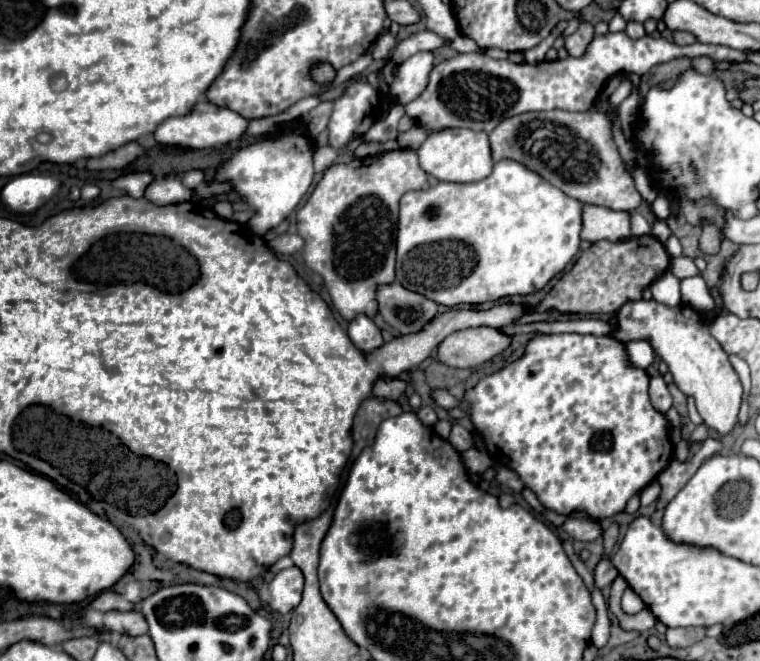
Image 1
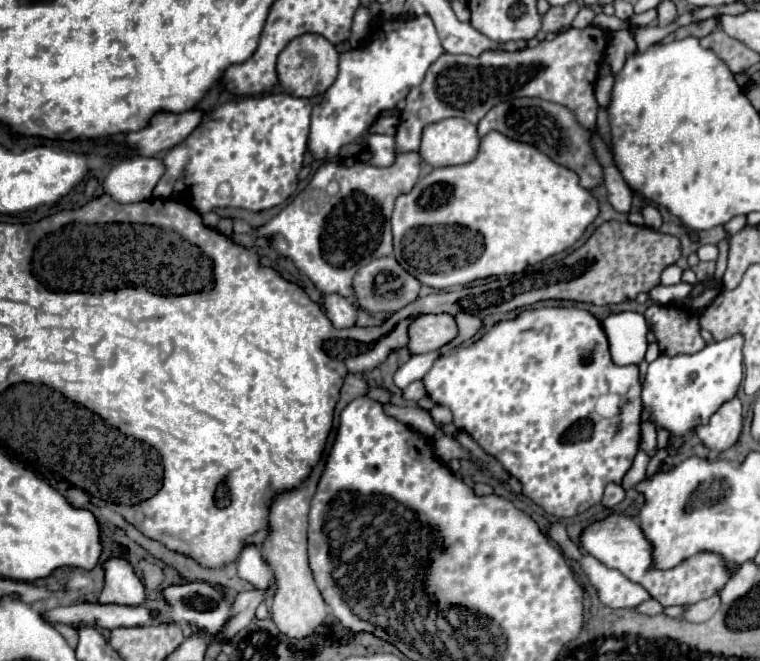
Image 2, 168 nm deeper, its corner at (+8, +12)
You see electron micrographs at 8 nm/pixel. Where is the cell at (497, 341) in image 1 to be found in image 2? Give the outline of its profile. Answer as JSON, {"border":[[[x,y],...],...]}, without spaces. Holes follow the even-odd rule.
{"border":[[[430,313],[412,319],[408,325],[408,345],[410,355],[436,351],[448,345],[456,337],[456,321],[448,313]]]}

